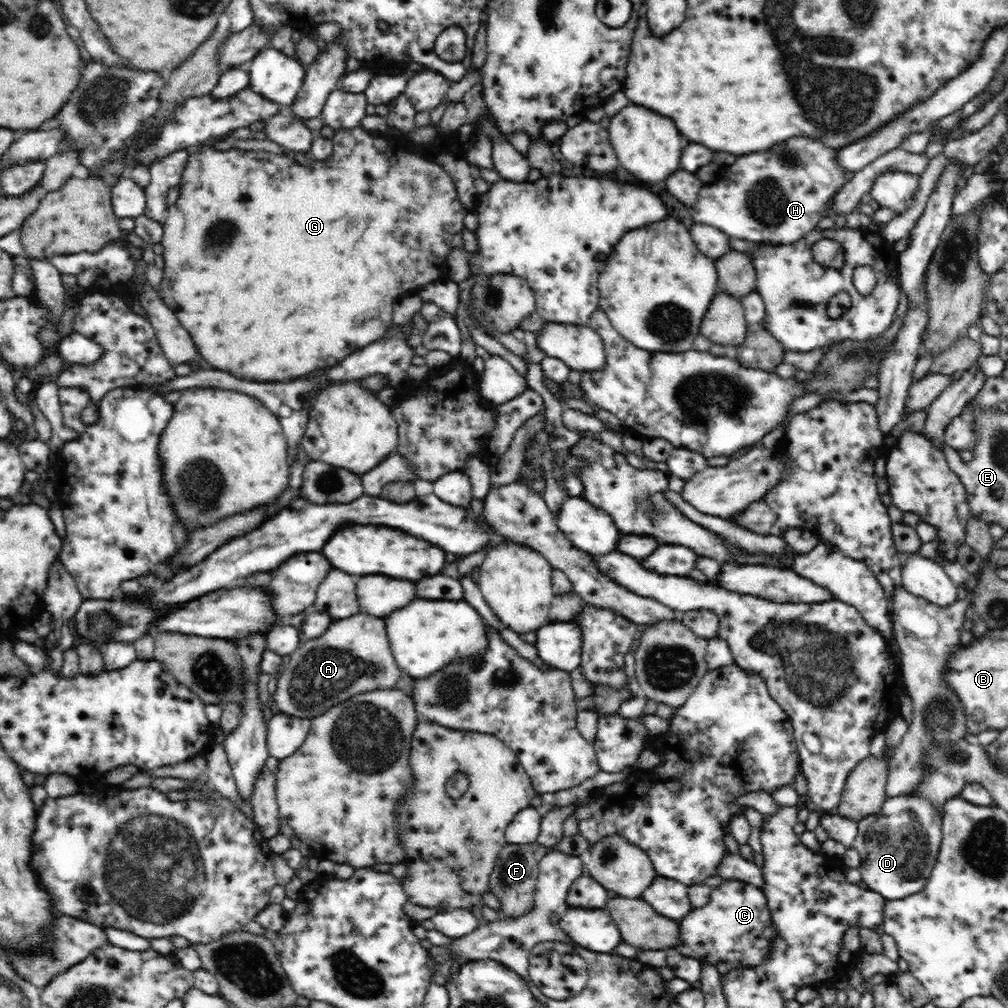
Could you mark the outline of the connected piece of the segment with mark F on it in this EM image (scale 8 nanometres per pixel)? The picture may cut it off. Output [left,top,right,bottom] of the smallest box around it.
[490,842,546,919]

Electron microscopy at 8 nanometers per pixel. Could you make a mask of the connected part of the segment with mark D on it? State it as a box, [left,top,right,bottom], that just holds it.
[853,795,942,901]

